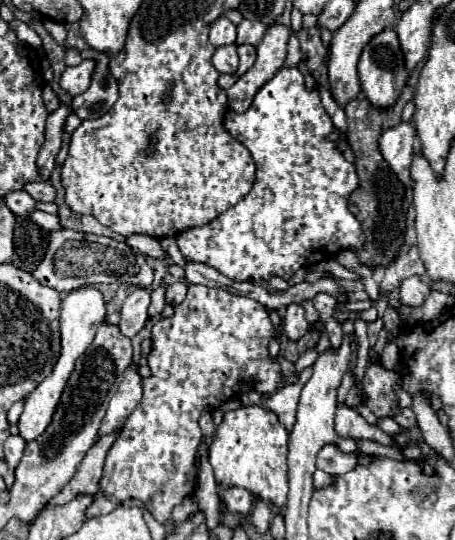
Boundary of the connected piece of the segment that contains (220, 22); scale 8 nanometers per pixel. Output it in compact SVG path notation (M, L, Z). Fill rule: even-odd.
M225 16L217 18L211 24L211 32L209 32L209 40L215 48L219 46L227 46L227 44L235 44L237 40L237 32L235 32L235 24L231 24Z

